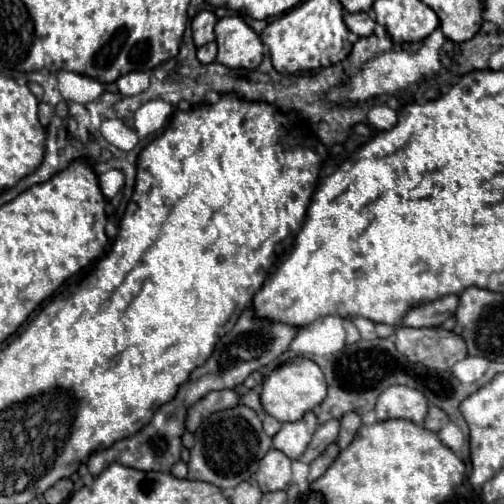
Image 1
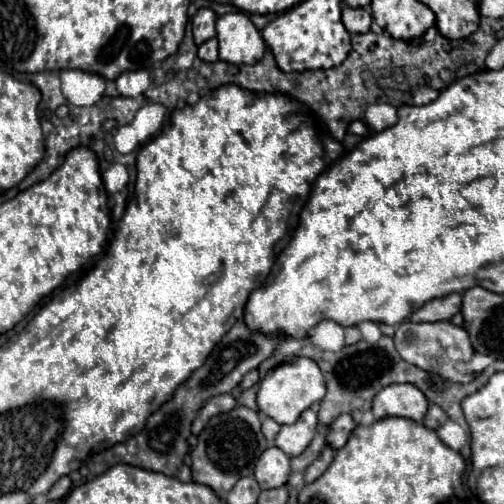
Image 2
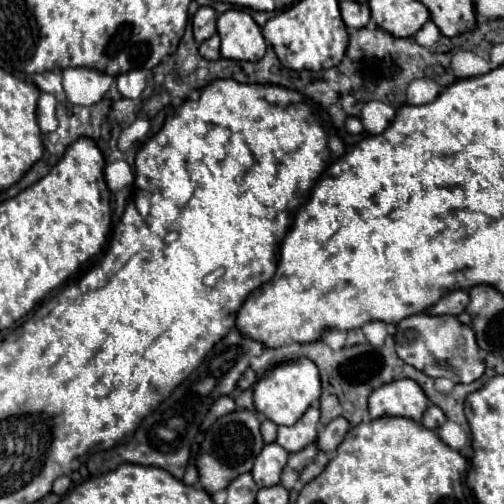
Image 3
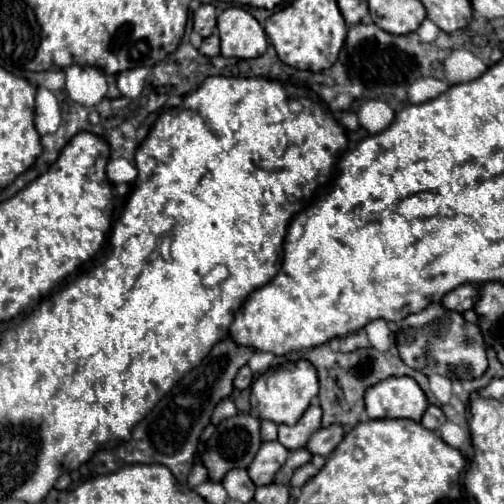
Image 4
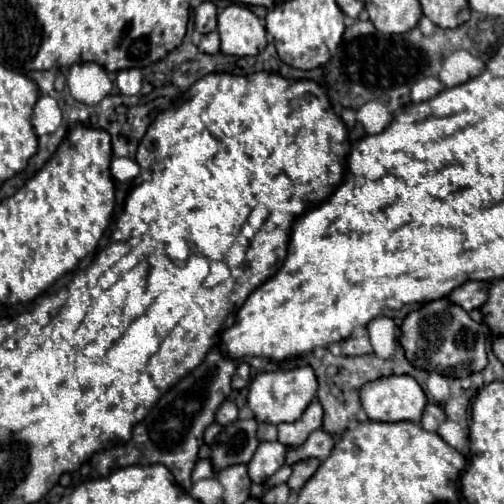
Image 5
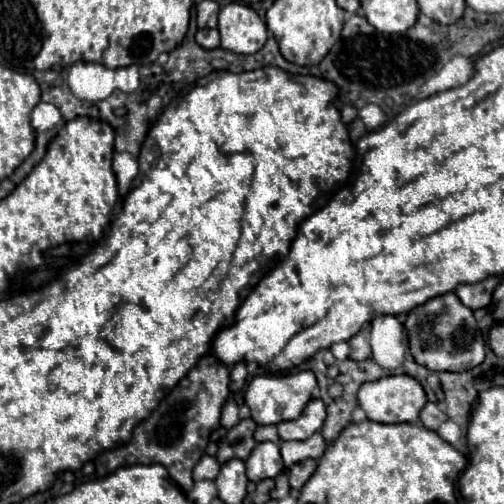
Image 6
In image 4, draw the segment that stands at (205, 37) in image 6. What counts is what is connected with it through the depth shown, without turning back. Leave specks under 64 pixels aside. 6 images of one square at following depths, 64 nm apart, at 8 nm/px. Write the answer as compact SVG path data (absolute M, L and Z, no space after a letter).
M212 34L212 36L208 36L208 38L202 40L200 54L204 54L204 56L218 56L218 54L220 54L220 40L218 40L218 34Z

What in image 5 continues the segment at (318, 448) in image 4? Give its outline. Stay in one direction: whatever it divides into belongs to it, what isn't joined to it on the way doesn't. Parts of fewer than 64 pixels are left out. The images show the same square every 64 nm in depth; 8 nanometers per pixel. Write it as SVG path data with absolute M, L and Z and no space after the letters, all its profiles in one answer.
M316 430L308 436L308 440L302 446L296 448L288 448L288 460L286 464L296 464L300 460L306 458L318 458L318 460L326 460L330 450L334 446L334 438L330 434L326 434L324 430Z

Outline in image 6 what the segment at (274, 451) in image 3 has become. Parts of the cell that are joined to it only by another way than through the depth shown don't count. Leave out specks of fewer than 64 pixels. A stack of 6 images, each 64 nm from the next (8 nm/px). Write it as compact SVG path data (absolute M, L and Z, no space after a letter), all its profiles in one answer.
M260 442L252 450L252 456L246 460L246 476L252 482L260 482L264 478L274 478L284 468L280 446L274 442Z

